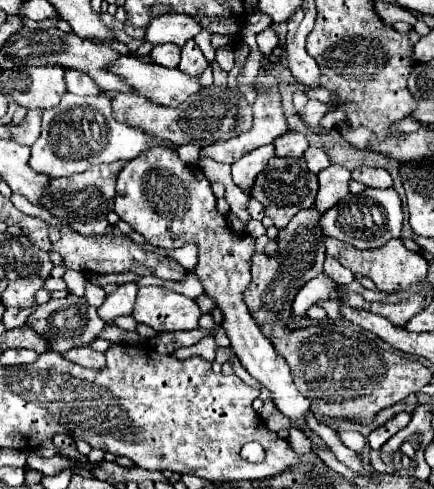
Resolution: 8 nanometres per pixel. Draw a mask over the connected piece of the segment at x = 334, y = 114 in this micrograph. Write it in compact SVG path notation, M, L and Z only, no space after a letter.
M331 109L323 119L321 119L321 125L325 129L333 129L337 123L343 123L345 121L345 113L339 111L339 109Z

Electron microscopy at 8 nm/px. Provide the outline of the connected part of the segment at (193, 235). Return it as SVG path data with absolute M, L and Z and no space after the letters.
M153 147L153 153L147 151L125 163L121 175L117 177L113 211L155 247L177 249L185 243L195 243L199 247L199 261L193 273L199 277L205 293L221 309L221 327L231 341L233 353L239 357L241 365L271 391L279 411L283 411L293 425L305 427L303 413L309 411L309 399L297 391L285 359L261 333L243 301L243 291L251 283L255 239L251 235L237 235L231 227L227 227L227 219L217 211L215 203L217 199L203 171L189 169L189 165L179 159L177 151L169 147Z

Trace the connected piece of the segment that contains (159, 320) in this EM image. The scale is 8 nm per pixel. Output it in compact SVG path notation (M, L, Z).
M139 287L133 317L155 331L189 331L199 327L199 305L165 287Z

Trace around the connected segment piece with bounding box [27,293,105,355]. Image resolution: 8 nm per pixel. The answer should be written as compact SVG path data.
M71 293L65 299L47 301L47 303L39 305L37 311L27 319L27 325L33 327L41 335L49 335L49 339L53 339L53 351L57 351L61 355L65 351L69 351L71 347L91 345L105 327L105 323L97 315L97 309L93 305L89 305L85 297L77 297Z

